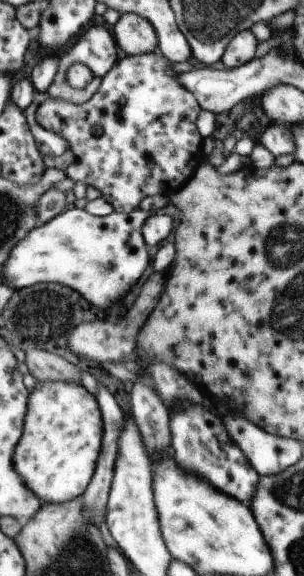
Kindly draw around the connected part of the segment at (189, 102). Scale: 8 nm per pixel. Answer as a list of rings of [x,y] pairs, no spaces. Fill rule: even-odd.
[[[159,51],[143,55],[122,54],[114,69],[103,78],[101,89],[89,101],[75,104],[63,99],[47,99],[37,109],[37,120],[63,136],[75,155],[75,161],[65,169],[66,177],[99,189],[102,198],[113,206],[115,212],[131,213],[140,200],[153,193],[171,196],[202,165],[204,138],[195,125],[202,109],[195,95],[177,83],[175,77],[179,73],[172,64]],[[99,124],[104,132],[101,136],[93,135],[93,127],[99,127]]]

